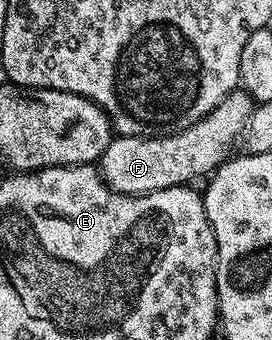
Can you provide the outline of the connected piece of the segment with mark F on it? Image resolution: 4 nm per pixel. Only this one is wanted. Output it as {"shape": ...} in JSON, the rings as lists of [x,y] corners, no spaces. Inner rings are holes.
{"shape":[[[237,88],[225,96],[218,108],[198,120],[198,124],[180,130],[177,134],[138,138],[113,137],[106,152],[102,152],[100,157],[100,174],[106,185],[117,194],[149,194],[162,188],[195,183],[195,178],[203,179],[211,175],[213,170],[228,161],[233,153],[232,145],[236,141],[239,143],[248,129],[253,109],[252,97],[245,94],[243,89]]]}

